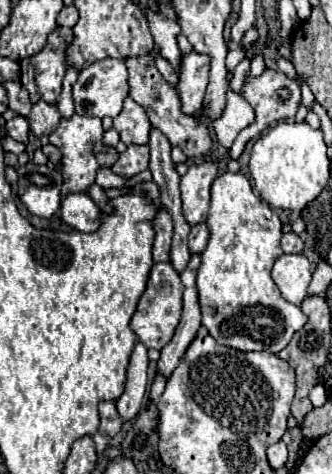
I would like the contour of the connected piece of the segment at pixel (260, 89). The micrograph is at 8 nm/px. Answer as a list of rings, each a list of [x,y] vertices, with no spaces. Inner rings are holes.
[[[264,69],[264,73],[258,75],[258,77],[254,77],[250,71],[246,73],[246,79],[244,79],[244,85],[242,85],[242,91],[240,91],[240,93],[242,93],[242,95],[246,97],[246,101],[254,107],[254,111],[256,111],[256,123],[250,125],[250,127],[246,127],[246,129],[236,137],[232,149],[228,151],[228,157],[230,157],[230,159],[238,159],[238,157],[242,155],[246,143],[248,143],[250,139],[258,137],[262,131],[266,131],[270,123],[294,119],[294,115],[296,115],[296,111],[298,111],[298,107],[300,107],[300,97],[302,97],[300,85],[302,85],[302,83],[306,83],[306,77],[300,75],[300,73],[296,73],[296,79],[288,79],[282,71],[274,71],[274,69]],[[280,87],[288,87],[288,89],[290,89],[290,99],[288,99],[284,105],[280,105],[280,103],[274,99],[274,97],[276,97],[276,91],[278,91]]]

